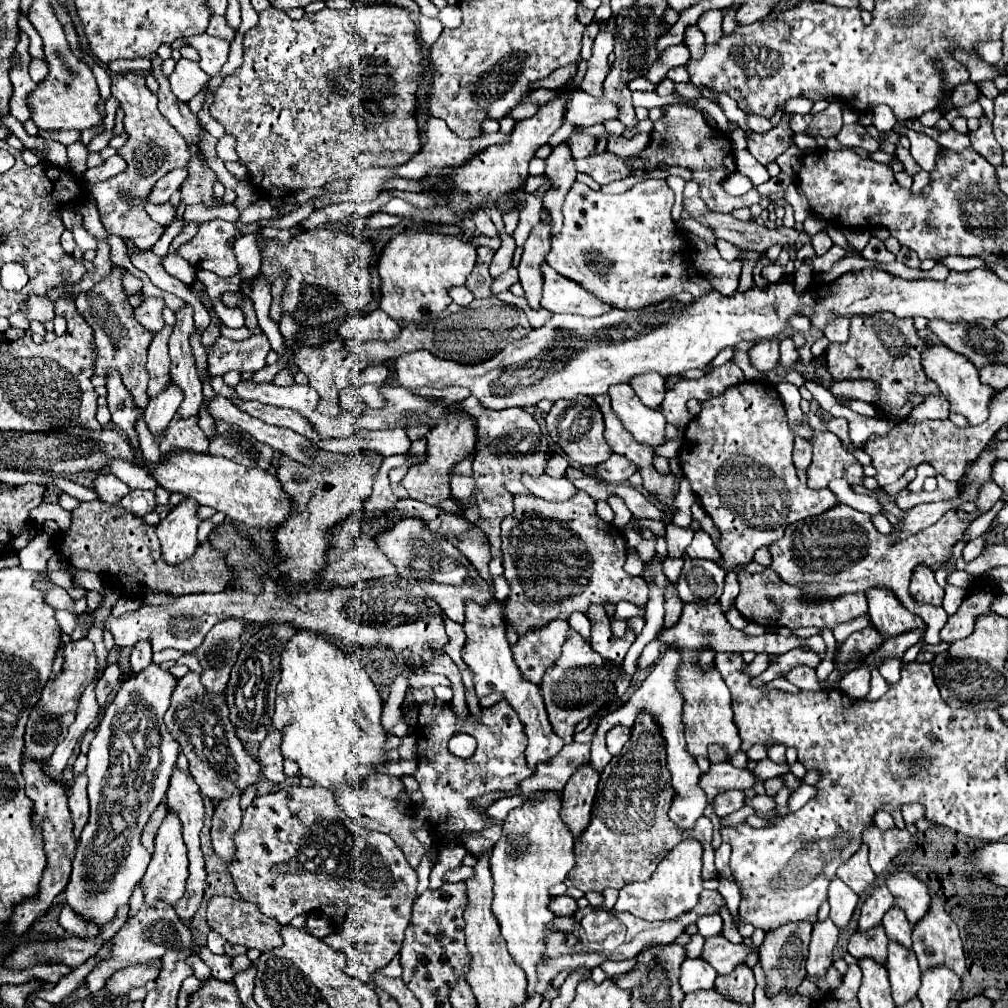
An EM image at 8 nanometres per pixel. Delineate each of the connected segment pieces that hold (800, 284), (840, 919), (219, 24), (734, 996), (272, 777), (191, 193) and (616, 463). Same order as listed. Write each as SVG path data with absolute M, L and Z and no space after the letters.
M806 259L804 263L800 266L795 274L794 289L797 294L802 294L805 292L806 288L810 285L812 276L814 275L813 267L810 259Z
M834 877L830 881L828 887L828 901L830 901L830 919L842 929L848 925L856 903L858 903L858 895L838 877Z
M214 15L214 19L210 19L210 25L208 25L206 33L212 35L212 37L218 37L218 39L226 39L226 41L234 39L234 29L230 29L226 25L226 19L220 17L220 15Z
M738 965L730 975L724 977L718 975L714 983L714 989L720 995L726 995L734 1003L746 1003L746 1005L752 1005L754 987L756 987L754 973L748 965Z
M270 731L258 749L258 761L262 767L262 775L274 783L282 783L286 779L286 775L282 771L280 739L282 739L282 735L278 731Z
M188 145L192 159L188 163L188 179L182 183L180 191L182 191L182 201L186 205L200 205L200 203L210 203L214 199L214 171L202 163L200 155L198 155L198 147L196 145Z
M612 455L608 461L604 461L602 465L596 467L598 477L606 479L608 483L614 483L614 485L630 479L636 471L638 471L638 467L634 467L634 463L630 463L628 459L622 459L620 455Z

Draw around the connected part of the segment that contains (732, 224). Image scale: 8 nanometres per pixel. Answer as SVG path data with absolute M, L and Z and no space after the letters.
M692 197L692 199L684 201L684 207L686 207L686 211L690 211L690 215L694 219L712 227L716 237L726 239L726 241L738 245L740 249L752 249L752 251L762 253L762 251L770 249L774 243L782 243L784 247L788 247L788 245L804 245L810 241L810 235L806 235L804 231L796 233L796 229L788 229L784 225L768 229L768 227L756 225L752 221L738 221L732 215L710 213L700 197Z

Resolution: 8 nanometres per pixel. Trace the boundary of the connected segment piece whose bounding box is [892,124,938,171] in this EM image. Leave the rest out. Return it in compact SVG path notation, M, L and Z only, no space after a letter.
M895 124L892 130L898 134L906 135L910 139L910 155L914 157L914 161L926 169L932 171L936 165L936 153L938 153L938 143L934 139L930 139L924 133L916 133L910 131L906 127Z

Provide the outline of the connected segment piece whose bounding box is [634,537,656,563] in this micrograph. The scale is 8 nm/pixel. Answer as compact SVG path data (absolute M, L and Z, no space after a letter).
M655 537L650 540L643 540L634 550L639 554L642 562L649 561L655 554Z

